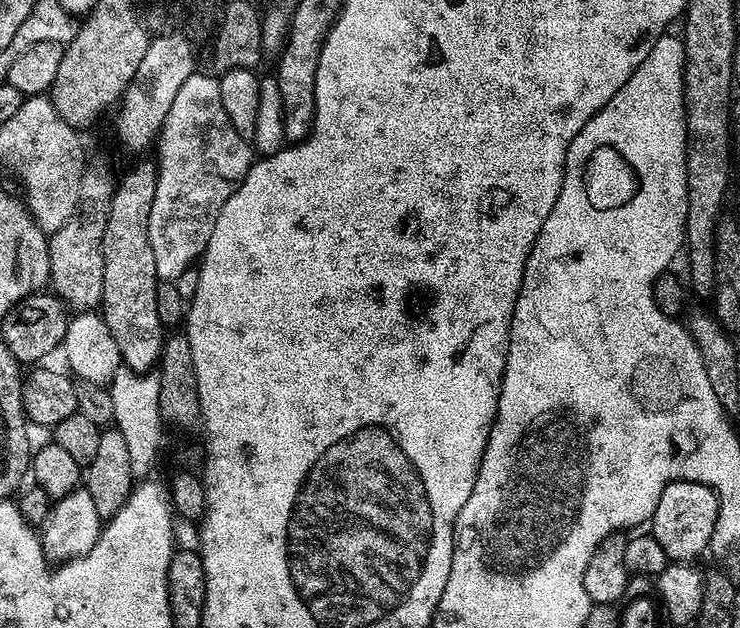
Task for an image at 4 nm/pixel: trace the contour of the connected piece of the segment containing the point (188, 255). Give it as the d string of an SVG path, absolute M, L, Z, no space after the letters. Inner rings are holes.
M193 72L190 78L186 78L186 82L182 82L182 86L178 86L178 95L170 106L170 114L166 114L166 122L154 148L156 189L154 202L150 206L148 237L150 250L154 250L156 279L160 282L179 281L179 276L203 257L217 214L222 210L226 198L230 198L237 182L243 180L254 163L253 145L245 136L238 134L238 130L234 130L234 126L226 118L226 110L222 110L219 79L212 74L203 76L202 72Z

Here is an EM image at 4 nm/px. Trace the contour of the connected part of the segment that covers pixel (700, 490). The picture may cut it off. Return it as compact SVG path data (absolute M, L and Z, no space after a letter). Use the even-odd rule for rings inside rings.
M673 480L662 490L662 498L658 498L658 506L650 514L650 534L666 550L669 561L692 562L695 556L709 551L720 523L720 497L710 486L702 486L698 482Z

